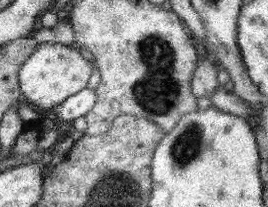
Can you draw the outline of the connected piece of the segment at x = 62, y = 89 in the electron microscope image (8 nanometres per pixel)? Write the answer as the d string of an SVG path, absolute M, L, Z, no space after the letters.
M41 42L22 64L18 80L21 93L27 97L29 105L44 112L65 101L66 97L85 89L92 72L91 63L83 58L75 46Z

